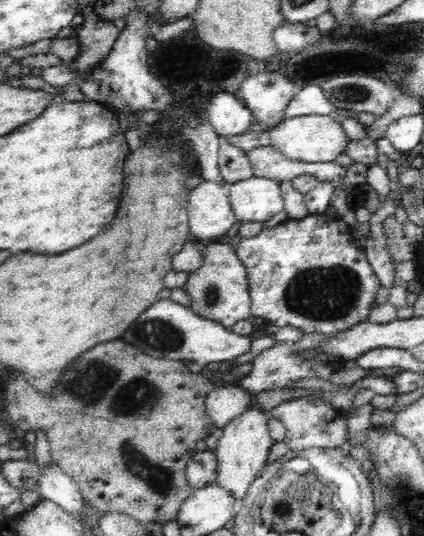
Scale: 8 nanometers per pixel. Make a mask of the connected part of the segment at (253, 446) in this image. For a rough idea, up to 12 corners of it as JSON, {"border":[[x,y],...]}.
{"border":[[252,403],[222,428],[216,484],[237,501],[275,442]]}

